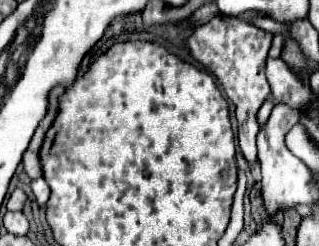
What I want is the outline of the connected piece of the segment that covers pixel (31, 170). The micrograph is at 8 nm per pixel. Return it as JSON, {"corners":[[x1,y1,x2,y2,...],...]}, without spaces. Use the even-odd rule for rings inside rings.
{"corners":[[26,151,22,163,24,163,24,171,26,171,26,175,28,175,30,179,40,179,40,177,42,177,42,169,40,169,40,157,38,157,38,153,34,153,34,151]]}

